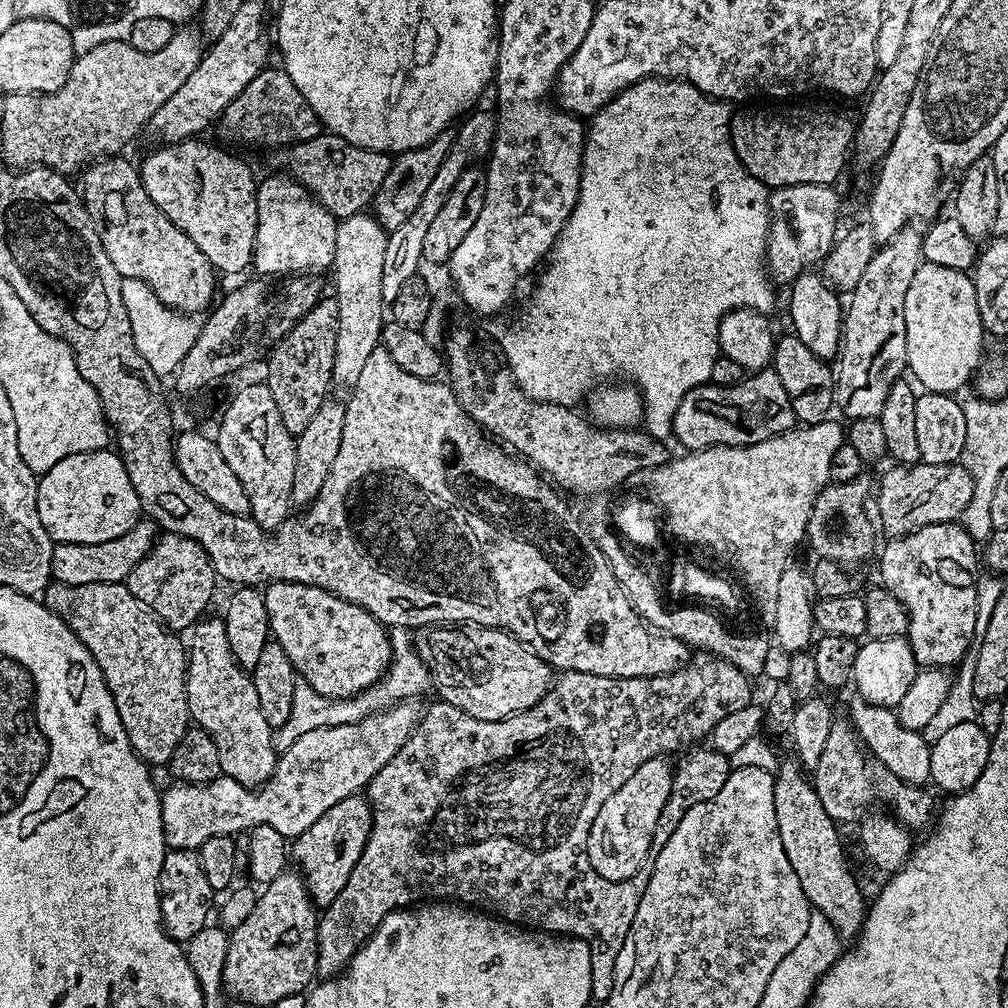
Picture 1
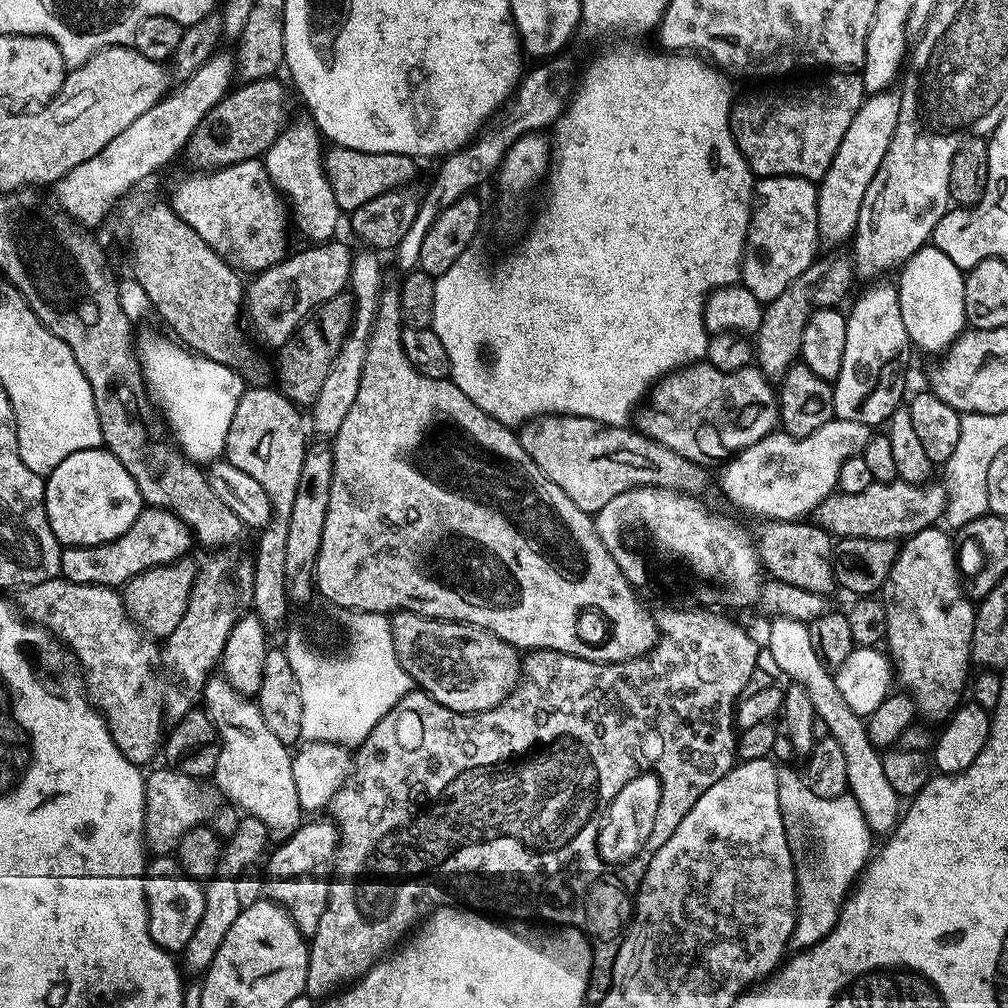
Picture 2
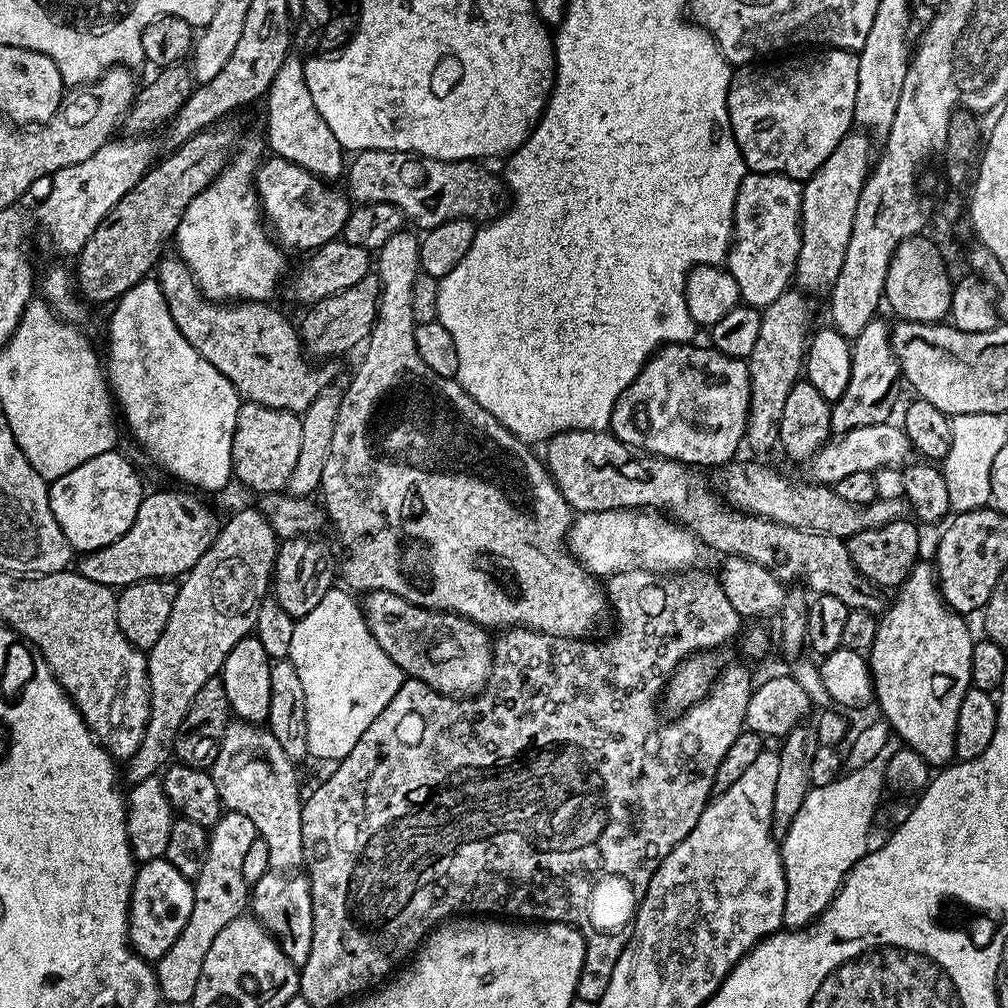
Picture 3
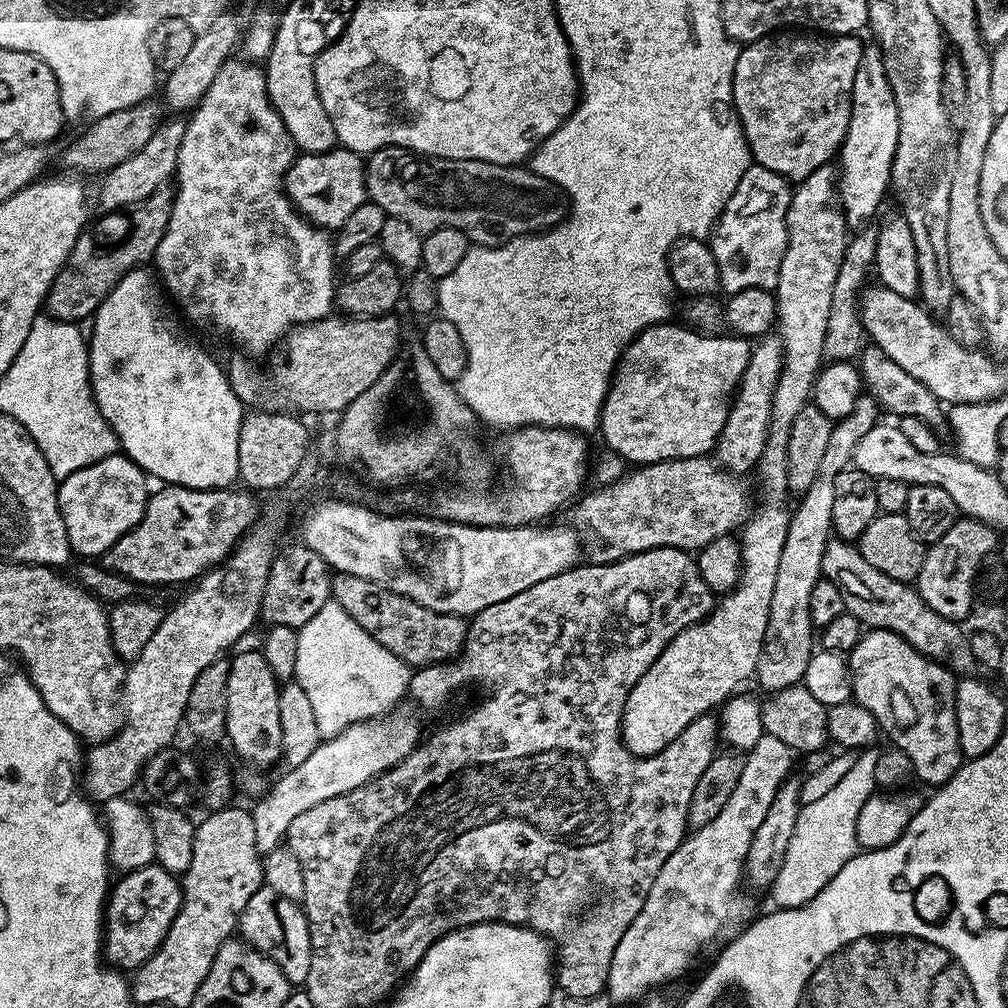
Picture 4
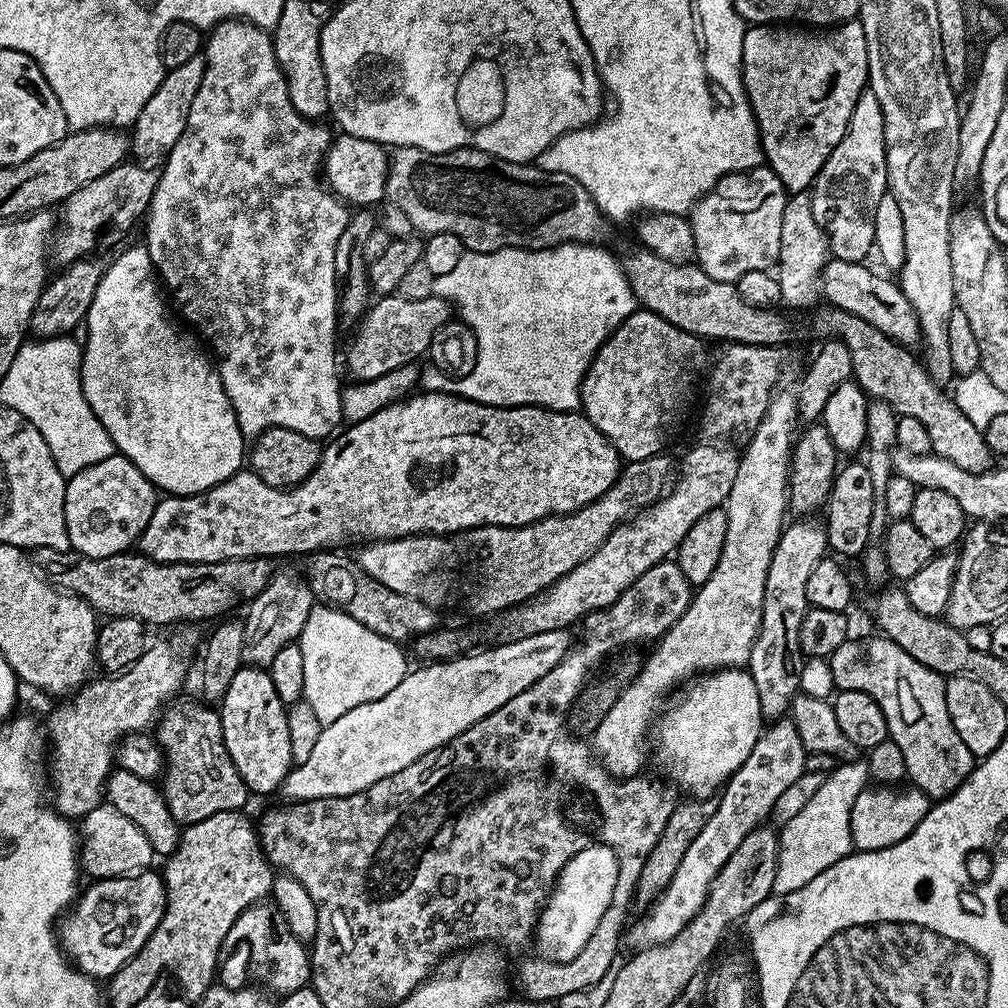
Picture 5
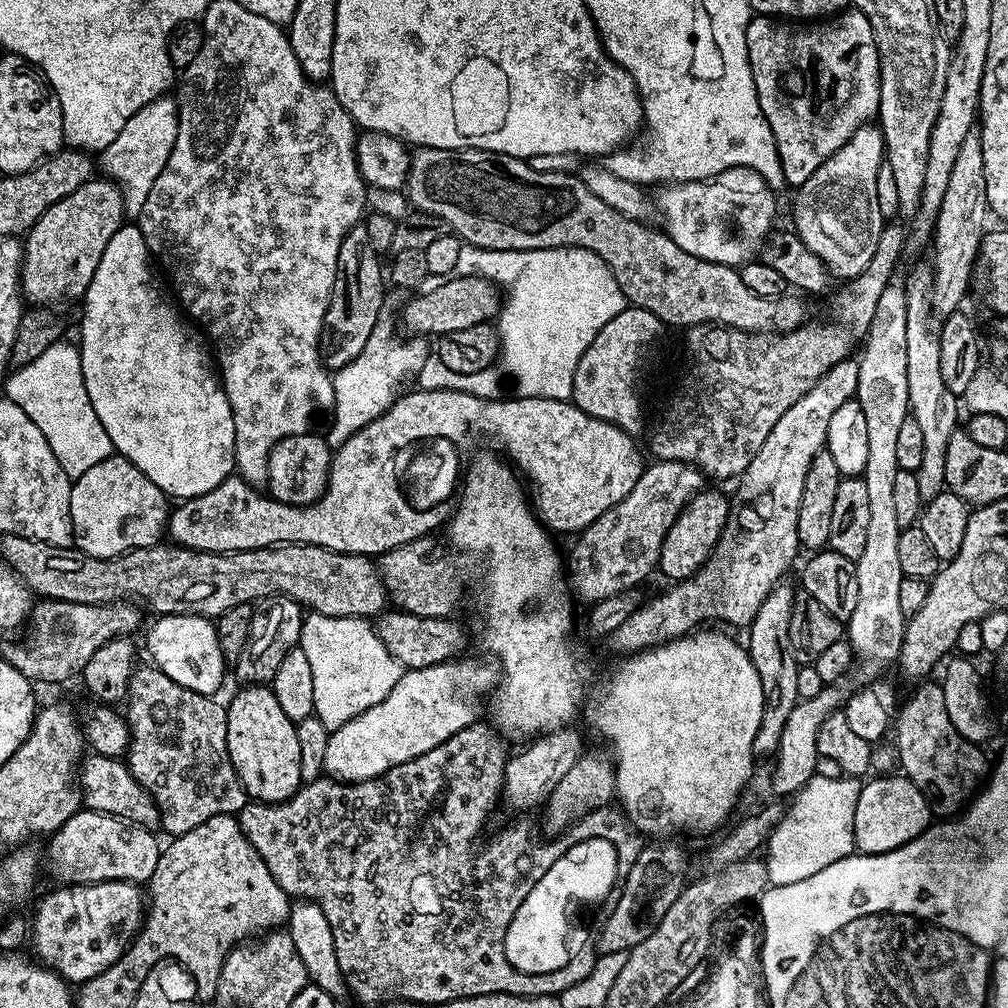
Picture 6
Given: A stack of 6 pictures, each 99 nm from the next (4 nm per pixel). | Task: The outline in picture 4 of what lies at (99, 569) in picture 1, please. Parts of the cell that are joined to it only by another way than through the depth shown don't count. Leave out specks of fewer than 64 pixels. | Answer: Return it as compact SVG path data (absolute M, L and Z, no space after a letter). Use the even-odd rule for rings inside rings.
M161 487L161 492L153 491L148 497L144 516L102 557L103 567L117 572L135 585L140 584L184 584L195 581L209 568L223 564L232 554L232 549L258 519L258 504L251 491L217 490L214 488Z

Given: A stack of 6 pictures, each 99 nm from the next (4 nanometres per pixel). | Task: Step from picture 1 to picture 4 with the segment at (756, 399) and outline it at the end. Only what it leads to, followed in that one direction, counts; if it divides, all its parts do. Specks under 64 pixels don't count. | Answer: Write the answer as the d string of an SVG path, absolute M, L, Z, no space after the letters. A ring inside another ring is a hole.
M672 323L652 324L630 341L612 373L612 382L608 385L600 411L599 435L604 435L605 442L612 447L609 449L615 455L625 462L633 460L631 463L636 466L708 456L715 449L722 428L726 426L728 409L732 407L746 362L750 362L753 345L745 337L701 334L695 327Z

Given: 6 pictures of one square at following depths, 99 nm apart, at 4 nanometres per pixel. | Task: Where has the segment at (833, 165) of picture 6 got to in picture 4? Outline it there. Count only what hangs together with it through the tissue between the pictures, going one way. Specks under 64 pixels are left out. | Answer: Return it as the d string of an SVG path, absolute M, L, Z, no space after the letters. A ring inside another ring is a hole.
M865 47L858 74L854 74L852 113L846 138L838 153L838 207L852 226L864 226L880 208L892 183L892 159L898 146L898 106L886 78L879 48Z

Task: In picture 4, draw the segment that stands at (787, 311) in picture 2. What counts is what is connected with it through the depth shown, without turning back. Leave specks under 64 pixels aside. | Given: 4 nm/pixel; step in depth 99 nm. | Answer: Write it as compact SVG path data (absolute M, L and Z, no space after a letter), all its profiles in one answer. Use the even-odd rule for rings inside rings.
M779 335L761 336L755 341L750 362L740 379L740 386L734 393L732 407L728 409L726 426L714 449L714 459L721 468L737 474L748 474L760 463L762 450L766 450L766 438L772 421L772 403L778 378L784 365L784 343Z

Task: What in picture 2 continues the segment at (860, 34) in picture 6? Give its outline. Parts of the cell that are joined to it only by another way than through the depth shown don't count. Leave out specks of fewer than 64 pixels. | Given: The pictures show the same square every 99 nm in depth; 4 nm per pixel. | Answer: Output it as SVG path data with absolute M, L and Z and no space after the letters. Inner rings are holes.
M840 70L825 76L828 76L825 80L810 85L797 96L768 96L765 100L737 99L733 103L728 119L732 124L732 137L757 177L800 176L804 180L818 182L826 170L830 170L830 162L834 162L834 154L838 154L838 146L842 146L842 138L854 114L858 114L864 105L866 93L863 79L851 71Z

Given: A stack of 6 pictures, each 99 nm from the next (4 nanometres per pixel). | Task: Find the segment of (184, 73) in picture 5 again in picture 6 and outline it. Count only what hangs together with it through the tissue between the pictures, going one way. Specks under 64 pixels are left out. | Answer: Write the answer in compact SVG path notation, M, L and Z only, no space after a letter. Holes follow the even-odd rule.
M171 95L160 96L154 102L142 106L122 131L118 138L110 142L98 156L98 168L107 179L120 185L120 192L124 196L125 209L139 214L142 206L146 206L146 198L150 198L150 190L154 182L158 182L158 174L170 162L170 154L174 150L174 142L178 138L178 122L180 110L175 99Z

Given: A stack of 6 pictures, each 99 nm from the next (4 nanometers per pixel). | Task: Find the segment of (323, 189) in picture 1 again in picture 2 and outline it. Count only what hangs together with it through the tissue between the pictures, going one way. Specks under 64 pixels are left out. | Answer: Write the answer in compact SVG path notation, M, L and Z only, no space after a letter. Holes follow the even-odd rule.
M332 146L326 152L326 167L328 181L334 190L334 198L338 198L341 213L351 214L358 210L370 198L378 198L395 188L403 188L408 179L416 172L417 161L410 156L394 154L393 152L363 152Z

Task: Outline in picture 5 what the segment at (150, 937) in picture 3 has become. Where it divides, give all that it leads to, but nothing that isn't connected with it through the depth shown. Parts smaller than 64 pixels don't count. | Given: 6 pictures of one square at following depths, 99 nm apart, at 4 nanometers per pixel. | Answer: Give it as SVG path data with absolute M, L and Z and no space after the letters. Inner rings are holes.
M145 870L135 876L100 878L85 892L83 889L64 913L58 924L58 940L75 967L93 980L104 982L118 974L118 970L146 946L158 922L162 922L165 910L166 886L159 871Z

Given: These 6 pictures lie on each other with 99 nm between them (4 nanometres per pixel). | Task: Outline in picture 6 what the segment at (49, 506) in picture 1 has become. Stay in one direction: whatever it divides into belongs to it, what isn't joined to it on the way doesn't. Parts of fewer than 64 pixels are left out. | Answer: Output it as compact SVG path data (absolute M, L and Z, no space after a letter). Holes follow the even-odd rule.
M113 454L72 480L70 518L75 547L94 558L110 558L161 543L168 527L169 497L138 466Z

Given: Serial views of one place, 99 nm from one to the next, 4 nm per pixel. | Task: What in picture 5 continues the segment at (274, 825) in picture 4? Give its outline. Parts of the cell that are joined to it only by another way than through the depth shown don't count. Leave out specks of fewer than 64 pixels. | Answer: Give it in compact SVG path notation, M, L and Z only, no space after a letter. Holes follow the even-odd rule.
M567 628L546 630L530 638L497 643L497 648L488 648L485 652L476 650L471 654L457 656L455 660L428 662L423 666L416 666L420 668L413 667L404 675L402 682L398 682L398 686L390 690L390 694L374 702L354 706L354 710L342 714L338 722L323 725L310 758L293 767L280 785L279 795L284 795L283 799L288 802L335 800L364 792L374 786L374 782L382 782L382 778L390 778L390 774L406 770L406 766L418 762L418 758L438 750L442 745L449 744L451 740L470 730L470 726L482 722L482 718L506 706L510 698L522 694L522 690L534 686L534 682L550 674L550 670L554 670L554 666L558 666L558 662L562 662L569 648L573 647L572 634Z

